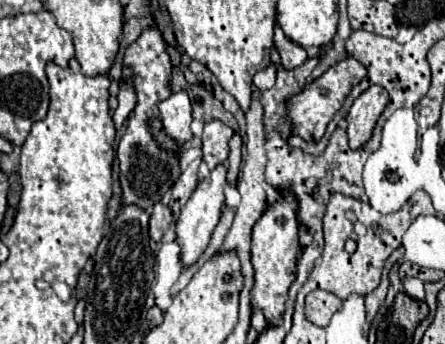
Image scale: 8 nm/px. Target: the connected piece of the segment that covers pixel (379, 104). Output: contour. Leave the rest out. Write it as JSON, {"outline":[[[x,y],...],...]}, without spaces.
{"outline":[[[370,86],[362,92],[348,112],[348,138],[350,148],[358,150],[372,138],[374,126],[388,104],[388,92],[382,86]]]}

